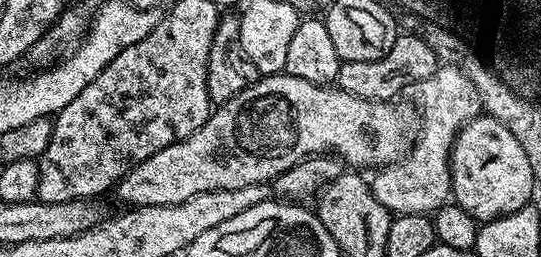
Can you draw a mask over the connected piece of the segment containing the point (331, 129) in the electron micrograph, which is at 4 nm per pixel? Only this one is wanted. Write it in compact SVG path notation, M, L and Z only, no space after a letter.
M284 71L260 76L259 80L253 82L245 91L222 102L212 112L211 118L197 131L193 131L193 135L137 163L137 167L133 167L123 176L113 193L114 196L119 196L127 207L176 205L185 203L185 199L193 195L201 195L201 191L221 191L274 182L279 173L307 157L326 153L338 155L348 166L363 170L370 165L382 167L400 160L408 149L407 117L395 103L357 99L357 95L349 95L344 89L331 85L314 85Z

